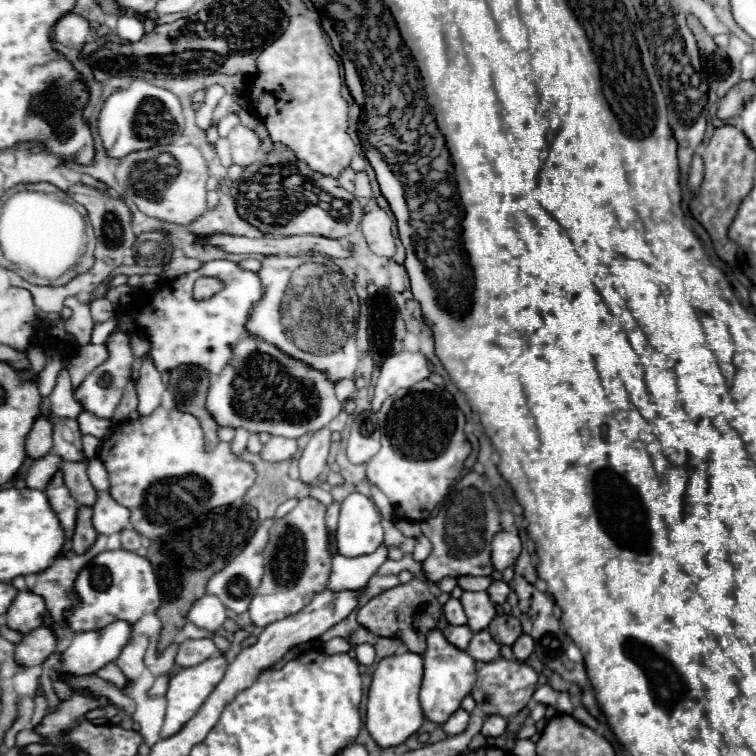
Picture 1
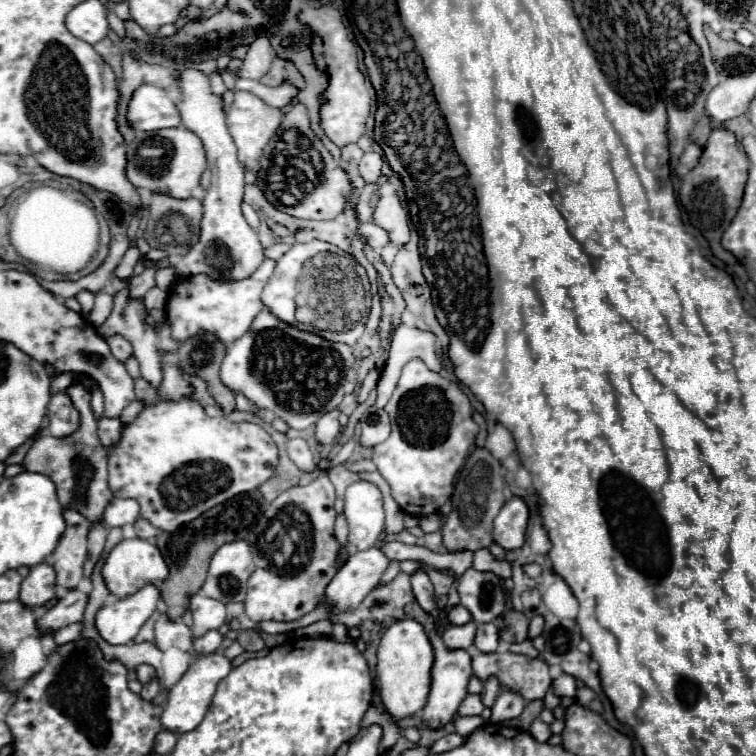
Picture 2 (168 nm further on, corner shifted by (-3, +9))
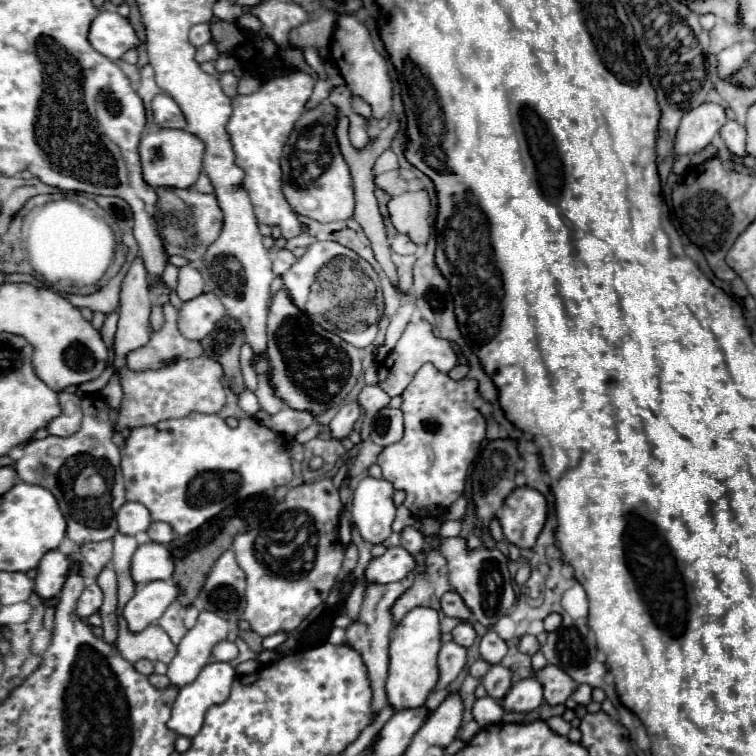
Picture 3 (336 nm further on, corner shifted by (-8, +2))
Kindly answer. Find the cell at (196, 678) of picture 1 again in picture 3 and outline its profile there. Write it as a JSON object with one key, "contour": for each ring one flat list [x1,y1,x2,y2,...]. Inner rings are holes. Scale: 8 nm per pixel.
{"contour":[[210,662,210,664,206,664,192,684,180,688,178,698,174,702,174,708,172,708,172,718,168,720,168,728,174,730,178,736,194,738,200,732,202,724,204,724,204,716,206,716,208,708,212,704,220,704,228,698,234,678,236,678,236,672,228,662]]}

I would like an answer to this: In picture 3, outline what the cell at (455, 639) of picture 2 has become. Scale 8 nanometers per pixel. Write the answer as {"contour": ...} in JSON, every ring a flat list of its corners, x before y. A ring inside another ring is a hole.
{"contour":[[454,640,442,644,440,654,438,654,440,680,438,680,436,688,446,688,462,672,462,668,466,666,466,658,468,658,468,650,464,646,456,644]]}

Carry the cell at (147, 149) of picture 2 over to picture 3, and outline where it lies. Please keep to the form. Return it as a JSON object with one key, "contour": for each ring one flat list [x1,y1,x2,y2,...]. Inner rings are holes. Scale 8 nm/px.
{"contour":[[154,130,144,134,138,146,142,176,150,186,166,186,166,188,192,188,202,172,204,158,204,142,186,130]]}

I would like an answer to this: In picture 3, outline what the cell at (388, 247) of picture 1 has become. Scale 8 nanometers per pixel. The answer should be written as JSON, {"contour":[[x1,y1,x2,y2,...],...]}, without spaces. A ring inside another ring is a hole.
{"contour":[[424,190,394,196,388,202,388,214,400,234,410,236,414,244,426,244,430,236,430,200]]}

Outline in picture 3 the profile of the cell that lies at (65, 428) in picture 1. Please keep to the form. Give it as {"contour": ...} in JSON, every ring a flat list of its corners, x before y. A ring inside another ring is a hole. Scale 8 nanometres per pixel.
{"contour":[[60,392,58,402,62,408,62,414,54,418,48,424,48,434,52,436,72,436,82,422,82,410,80,410,80,396,70,392]]}

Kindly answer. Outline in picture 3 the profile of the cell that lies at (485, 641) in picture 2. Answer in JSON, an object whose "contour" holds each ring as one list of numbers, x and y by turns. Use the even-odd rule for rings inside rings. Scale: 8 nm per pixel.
{"contour":[[488,630,480,640,480,656,490,664,498,664,504,658,506,650,506,642,494,630]]}

